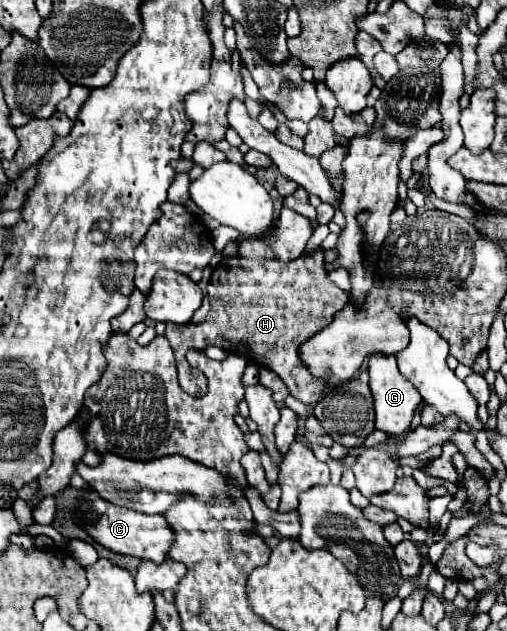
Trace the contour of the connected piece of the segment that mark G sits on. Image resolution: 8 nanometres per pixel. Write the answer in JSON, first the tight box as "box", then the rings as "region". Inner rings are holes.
{"box":[368,355,422,435],"region":[[[372,355],[368,363],[370,373],[370,389],[374,395],[374,409],[376,409],[376,429],[388,435],[402,435],[408,431],[410,421],[414,417],[414,409],[422,403],[418,389],[398,371],[398,363],[394,355]]]}

